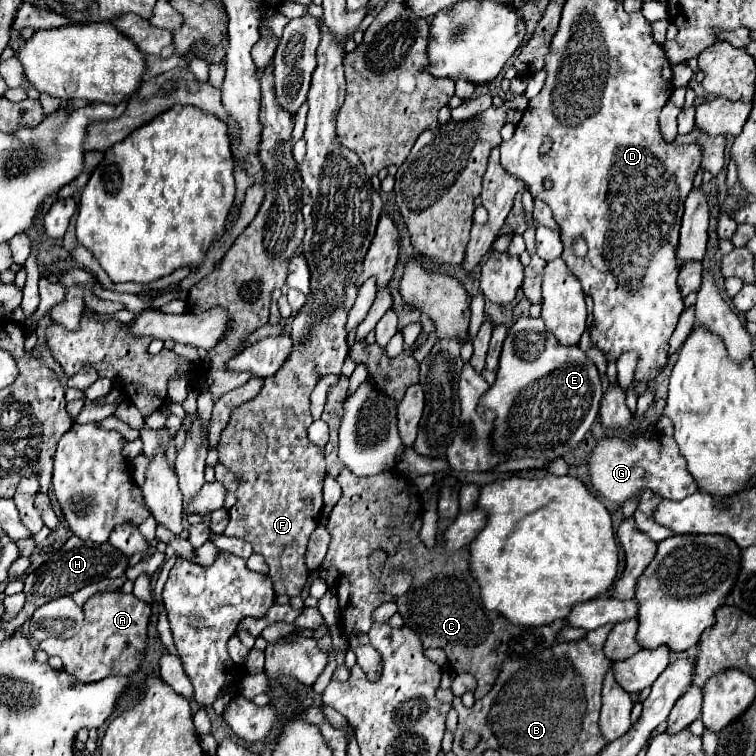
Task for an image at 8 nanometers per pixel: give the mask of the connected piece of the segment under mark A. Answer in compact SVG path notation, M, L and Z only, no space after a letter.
M101 591L89 597L83 605L83 629L71 639L45 639L39 649L63 659L63 669L81 683L93 683L109 675L129 675L139 669L141 653L147 639L147 623L151 605L137 599L133 593Z

